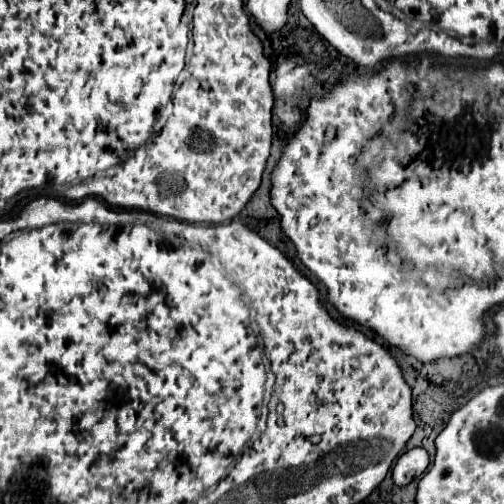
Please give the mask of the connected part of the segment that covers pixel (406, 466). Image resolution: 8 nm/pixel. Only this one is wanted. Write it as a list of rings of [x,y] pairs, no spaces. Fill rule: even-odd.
[[[415,446],[407,452],[403,452],[393,468],[393,482],[397,486],[407,486],[413,478],[421,476],[429,464],[429,454],[425,448]]]

